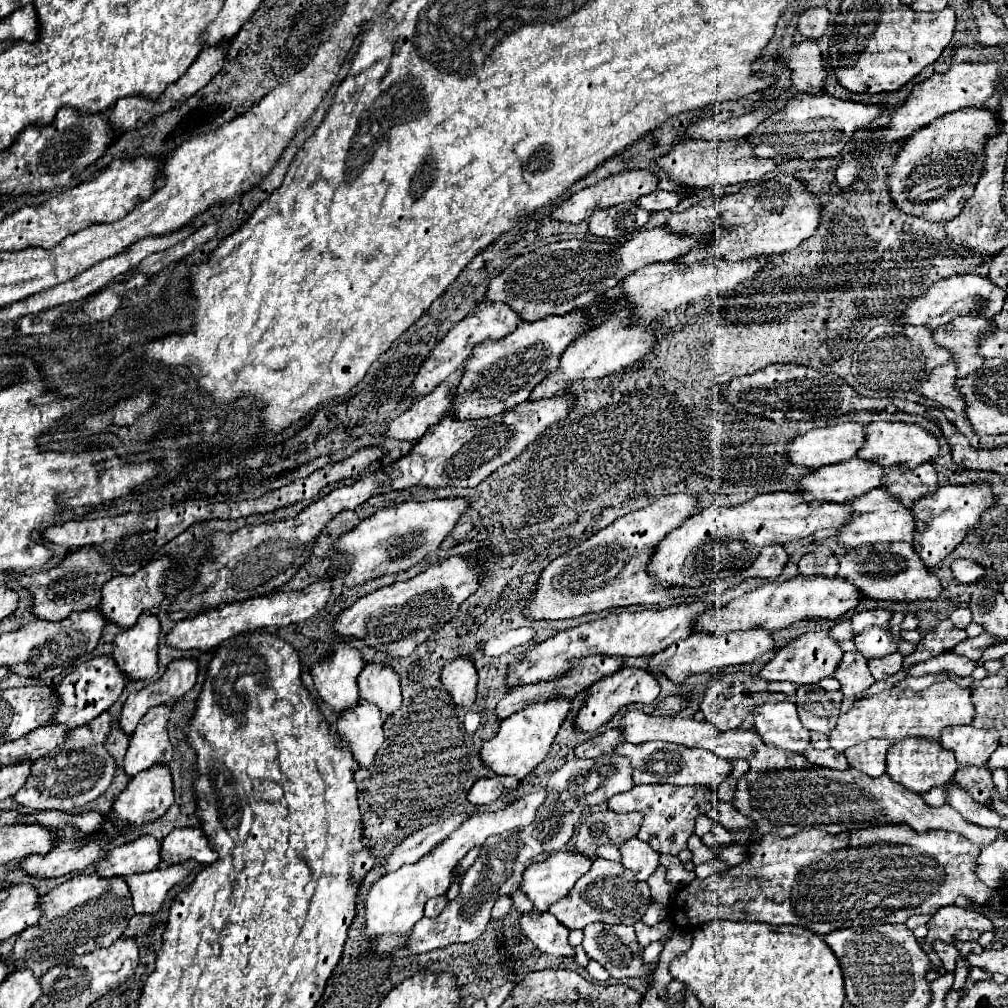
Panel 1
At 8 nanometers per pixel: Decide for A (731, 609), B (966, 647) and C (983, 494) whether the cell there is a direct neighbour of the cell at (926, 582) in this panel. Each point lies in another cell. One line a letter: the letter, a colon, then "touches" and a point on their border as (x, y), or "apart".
A: touches (850, 584)
B: apart
C: touches (920, 558)

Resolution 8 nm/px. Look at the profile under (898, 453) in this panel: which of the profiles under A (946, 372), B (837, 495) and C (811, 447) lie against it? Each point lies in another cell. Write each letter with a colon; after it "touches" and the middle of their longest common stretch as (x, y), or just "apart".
A: apart
B: touches (870, 462)
C: touches (861, 441)

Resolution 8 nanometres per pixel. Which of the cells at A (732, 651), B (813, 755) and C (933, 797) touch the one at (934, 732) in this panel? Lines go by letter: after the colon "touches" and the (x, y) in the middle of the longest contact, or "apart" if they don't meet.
A: apart
B: touches (836, 750)
C: apart

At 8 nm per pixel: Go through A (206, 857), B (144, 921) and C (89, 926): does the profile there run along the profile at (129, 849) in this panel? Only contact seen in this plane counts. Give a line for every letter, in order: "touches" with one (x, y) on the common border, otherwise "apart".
A: touches (159, 854)
B: apart
C: touches (107, 877)

